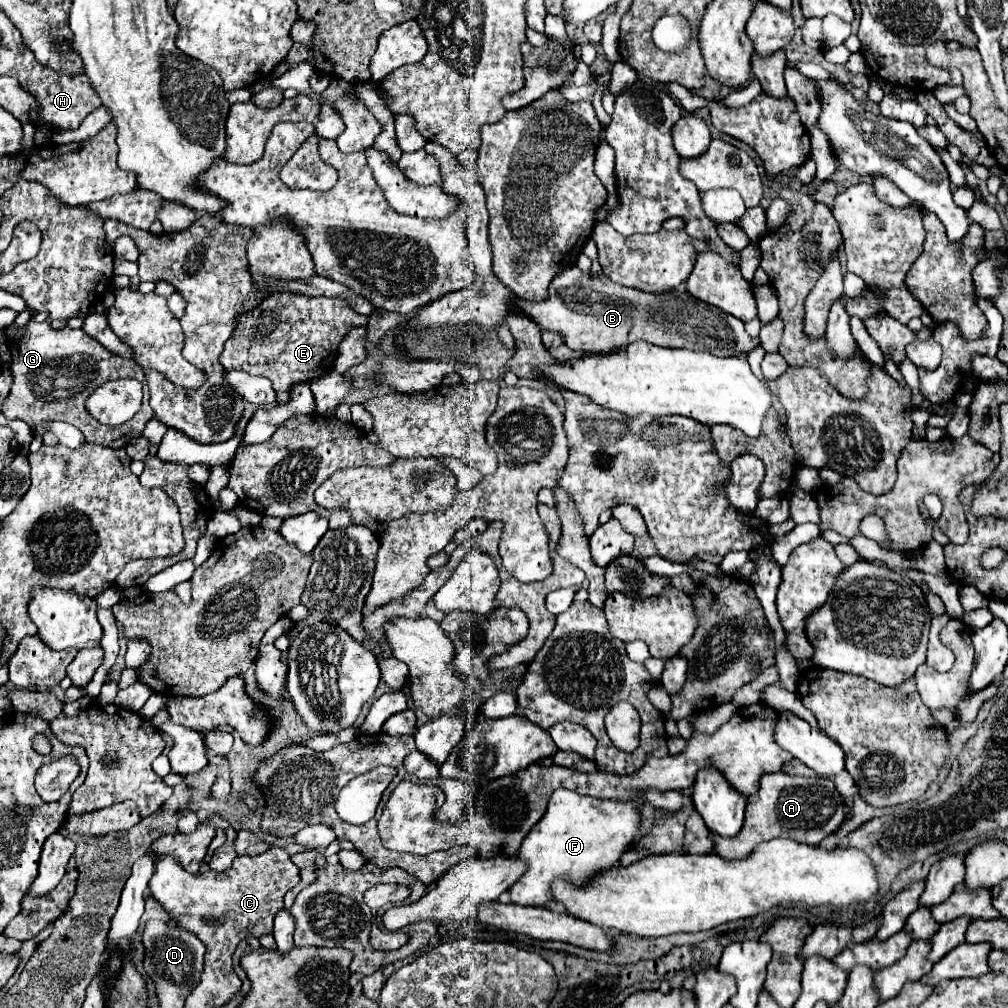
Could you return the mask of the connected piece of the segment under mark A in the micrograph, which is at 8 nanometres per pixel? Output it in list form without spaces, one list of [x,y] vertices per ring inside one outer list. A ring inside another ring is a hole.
[[[766,773],[760,779],[760,789],[748,797],[748,805],[746,805],[746,821],[742,831],[736,837],[718,837],[712,833],[712,839],[716,843],[716,851],[718,855],[722,855],[724,859],[746,859],[760,843],[776,839],[776,837],[786,837],[792,841],[800,841],[800,843],[810,843],[810,845],[818,845],[824,837],[832,835],[844,821],[844,799],[840,797],[840,793],[836,791],[836,785],[830,779],[824,777],[790,777],[784,773]]]

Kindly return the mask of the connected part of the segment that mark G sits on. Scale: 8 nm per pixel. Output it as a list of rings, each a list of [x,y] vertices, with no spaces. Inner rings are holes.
[[[34,321],[18,333],[12,329],[8,337],[10,353],[12,353],[12,373],[14,383],[10,389],[10,395],[6,397],[2,405],[2,413],[6,419],[22,419],[32,427],[34,433],[40,433],[42,421],[66,421],[74,427],[78,427],[88,443],[98,443],[112,449],[126,447],[132,439],[140,437],[144,431],[144,425],[154,417],[152,407],[148,405],[148,391],[144,389],[144,401],[142,409],[124,425],[118,427],[106,427],[94,421],[84,407],[86,397],[100,385],[106,383],[106,379],[138,379],[146,387],[144,371],[140,365],[136,365],[130,359],[124,359],[120,355],[110,353],[104,349],[98,341],[88,337],[82,329],[52,329],[48,321]]]

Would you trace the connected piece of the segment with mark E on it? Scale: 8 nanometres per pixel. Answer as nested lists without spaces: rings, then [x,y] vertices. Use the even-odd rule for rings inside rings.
[[[288,291],[282,293],[272,293],[270,297],[266,297],[260,305],[256,305],[252,311],[238,315],[234,333],[230,335],[230,339],[224,345],[224,351],[220,355],[220,363],[224,369],[238,369],[238,371],[246,371],[250,375],[260,375],[272,381],[272,387],[276,391],[276,399],[278,403],[288,399],[288,389],[294,383],[300,381],[310,381],[314,377],[324,375],[336,359],[336,349],[340,345],[340,341],[344,339],[344,335],[348,335],[348,331],[352,331],[354,327],[366,327],[368,325],[368,315],[360,315],[356,313],[344,299],[338,297],[304,297],[304,295],[294,295]]]

